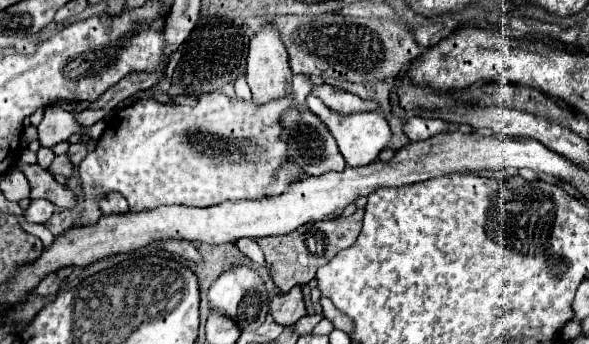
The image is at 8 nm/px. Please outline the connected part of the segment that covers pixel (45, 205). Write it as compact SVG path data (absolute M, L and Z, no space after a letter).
M31 200L31 206L25 210L25 218L33 224L43 224L53 214L53 204L49 200Z

